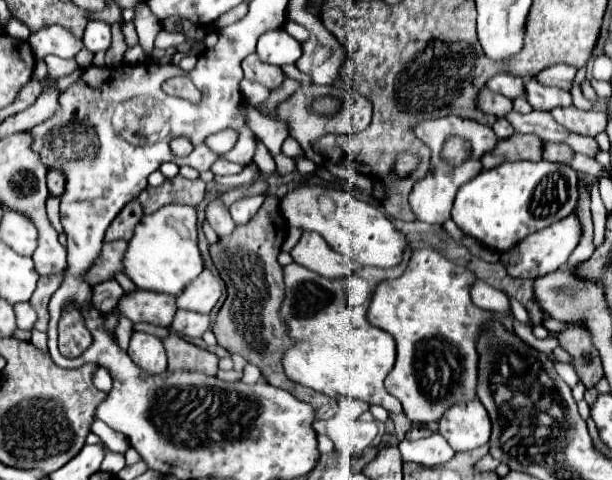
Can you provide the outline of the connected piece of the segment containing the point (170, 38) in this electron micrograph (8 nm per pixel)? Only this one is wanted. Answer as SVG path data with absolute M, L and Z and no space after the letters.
M161 29L159 35L157 35L157 39L155 39L155 47L159 47L159 49L169 49L169 47L177 47L177 45L183 43L183 41L187 41L185 35L181 35L181 33L171 33L171 31Z

